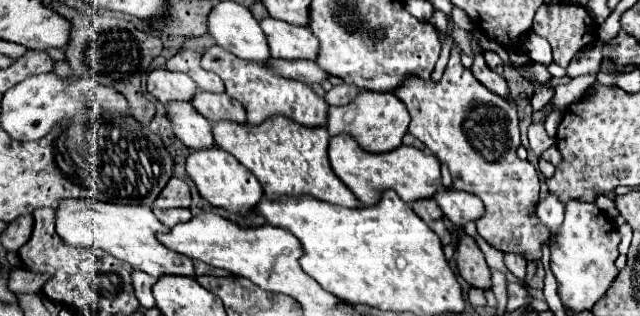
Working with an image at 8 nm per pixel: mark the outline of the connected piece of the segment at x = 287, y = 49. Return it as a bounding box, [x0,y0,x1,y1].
[260,18,320,60]

